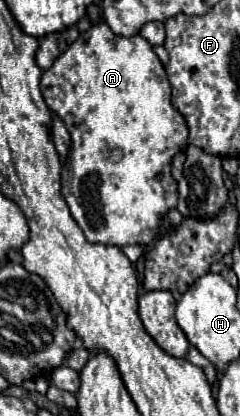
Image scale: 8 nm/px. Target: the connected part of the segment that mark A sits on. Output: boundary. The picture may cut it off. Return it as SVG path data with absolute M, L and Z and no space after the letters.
M103 22L91 26L87 32L83 32L69 48L67 52L63 52L49 70L45 70L43 74L43 80L41 80L41 92L43 92L43 98L49 106L49 110L59 116L65 124L65 128L69 130L71 134L71 152L69 152L69 158L65 162L65 170L62 171L62 188L63 194L75 222L79 224L79 228L85 232L87 240L89 242L101 242L101 244L115 244L119 248L123 246L129 246L129 244L143 244L143 242L153 242L155 240L155 232L159 228L159 222L161 222L161 216L169 210L169 208L175 208L178 203L178 191L177 182L171 175L171 160L177 152L185 150L187 148L187 124L185 124L185 118L173 108L171 104L171 84L165 76L165 68L163 64L159 62L159 58L155 56L153 52L153 46L147 44L147 40L143 40L143 36L131 36L131 38L123 38L123 36L117 36L109 30L109 26Z

